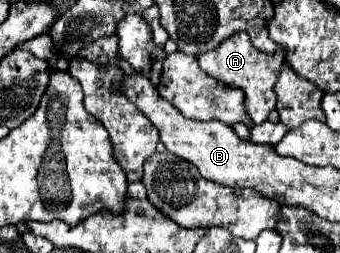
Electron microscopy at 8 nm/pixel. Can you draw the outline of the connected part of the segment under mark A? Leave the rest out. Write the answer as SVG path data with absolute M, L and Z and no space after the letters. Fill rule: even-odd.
M236 32L230 38L226 38L218 48L214 48L206 54L200 54L198 64L208 76L214 76L216 80L220 80L224 84L230 84L230 86L244 90L246 110L252 116L254 124L262 124L268 118L268 114L274 110L274 104L276 104L274 84L276 84L276 78L280 74L280 66L284 64L282 52L264 54L252 46L246 32Z

